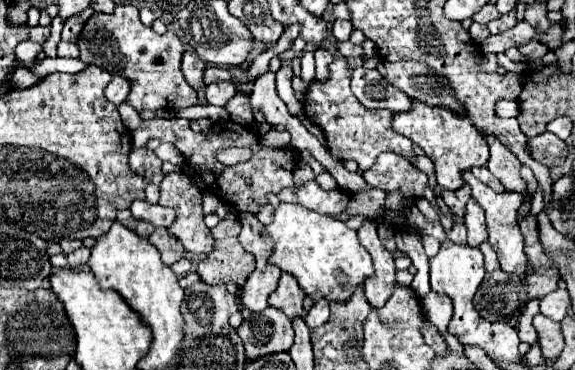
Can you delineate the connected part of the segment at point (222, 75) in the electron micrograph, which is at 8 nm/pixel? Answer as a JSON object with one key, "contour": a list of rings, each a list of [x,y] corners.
{"contour":[[[207,65],[207,67],[205,67],[205,73],[203,73],[203,81],[205,81],[205,85],[211,85],[213,81],[223,81],[223,79],[233,81],[233,83],[241,89],[241,85],[231,77],[231,73],[229,73],[227,69],[223,69],[223,67],[215,67],[215,65]]]}

